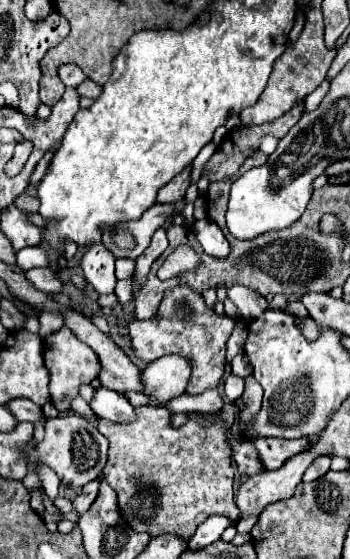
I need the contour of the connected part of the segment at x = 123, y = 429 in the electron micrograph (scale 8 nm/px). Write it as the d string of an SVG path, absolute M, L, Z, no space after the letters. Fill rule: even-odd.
M226 403L218 415L220 419L210 427L202 427L204 413L186 413L188 421L180 427L172 427L170 417L172 411L164 407L141 406L135 409L136 419L132 423L112 423L112 421L98 421L98 431L110 441L108 449L108 465L104 467L104 475L108 477L112 489L118 493L118 507L122 519L138 533L148 533L150 537L158 537L162 533L178 535L180 539L188 541L196 527L204 523L212 513L224 513L236 521L236 503L232 495L232 461L230 461L230 443L228 431L232 429L232 409L236 405Z

